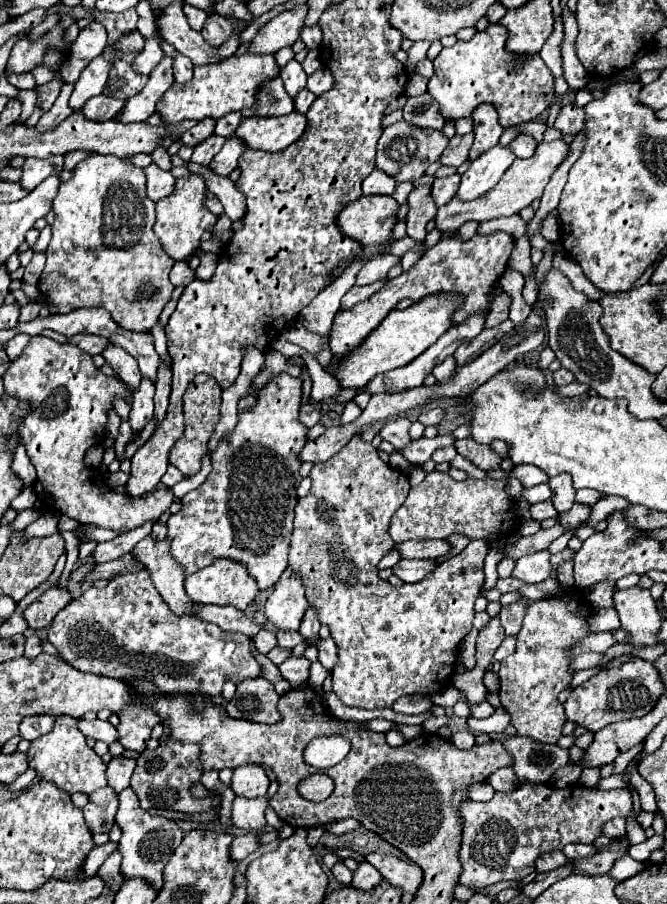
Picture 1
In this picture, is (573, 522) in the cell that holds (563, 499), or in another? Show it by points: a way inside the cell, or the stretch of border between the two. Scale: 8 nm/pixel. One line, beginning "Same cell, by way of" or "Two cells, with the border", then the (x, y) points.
Two cells, with the border (559, 514), (568, 512), (575, 505), (575, 502)

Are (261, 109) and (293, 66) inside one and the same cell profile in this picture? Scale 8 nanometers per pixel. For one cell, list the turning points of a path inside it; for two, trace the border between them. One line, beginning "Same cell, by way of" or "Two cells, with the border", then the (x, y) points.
Two cells, with the border (279, 76), (283, 81), (286, 93), (288, 93), (288, 95), (294, 100)

